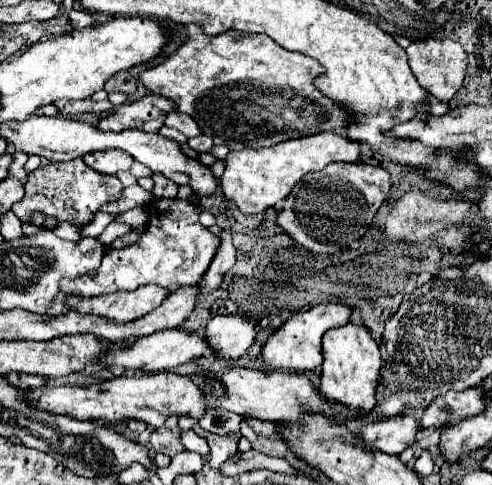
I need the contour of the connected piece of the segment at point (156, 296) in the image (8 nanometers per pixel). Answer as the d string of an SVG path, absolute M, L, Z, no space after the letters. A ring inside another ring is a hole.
M142 285L134 291L116 291L98 297L80 297L70 293L66 295L66 307L80 315L96 315L114 323L128 323L148 315L162 303L162 299L166 299L166 295L168 289L160 285Z

